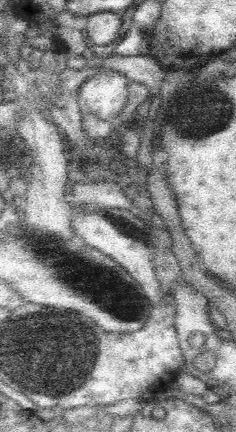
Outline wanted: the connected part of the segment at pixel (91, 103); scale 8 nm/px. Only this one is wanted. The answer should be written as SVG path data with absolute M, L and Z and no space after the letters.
M97 71L95 75L91 75L87 81L84 81L77 98L81 101L83 111L91 112L104 121L115 121L129 101L129 85L128 77L119 71Z

